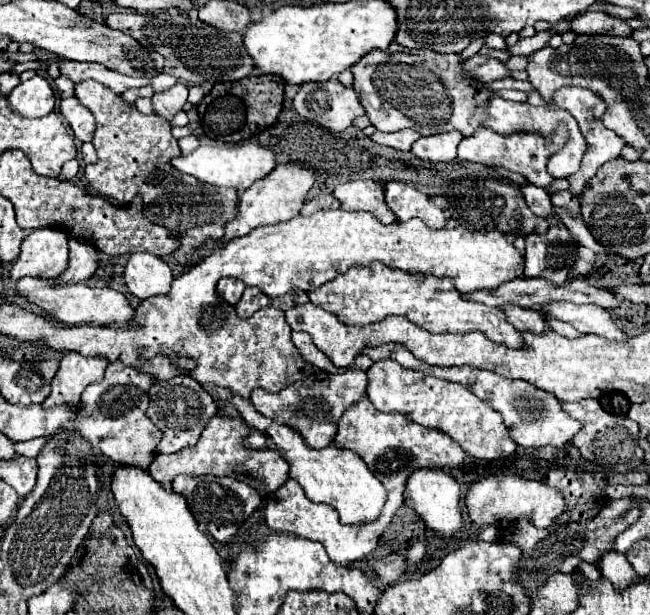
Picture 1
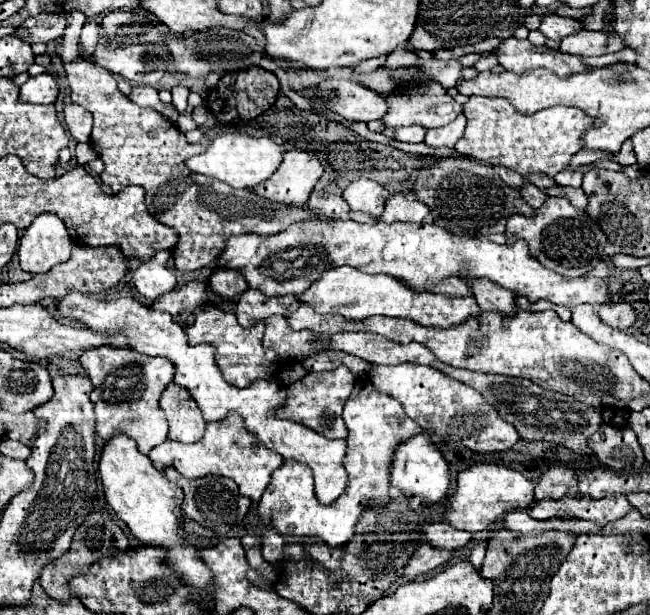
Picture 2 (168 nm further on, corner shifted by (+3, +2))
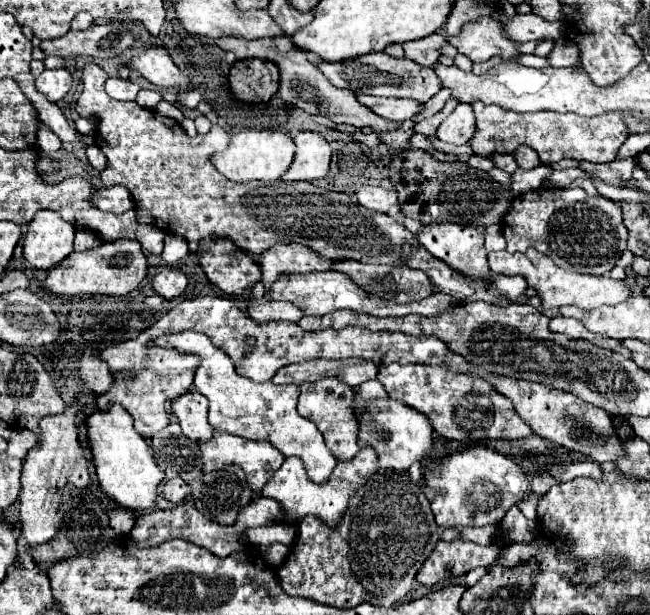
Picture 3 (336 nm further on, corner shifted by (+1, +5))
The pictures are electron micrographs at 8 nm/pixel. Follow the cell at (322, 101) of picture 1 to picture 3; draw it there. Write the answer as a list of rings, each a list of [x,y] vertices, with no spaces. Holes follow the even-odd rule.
[[[356,95],[356,99],[366,105],[376,115],[388,121],[404,121],[420,111],[420,103],[414,99],[394,99],[394,97],[372,97],[372,95]]]

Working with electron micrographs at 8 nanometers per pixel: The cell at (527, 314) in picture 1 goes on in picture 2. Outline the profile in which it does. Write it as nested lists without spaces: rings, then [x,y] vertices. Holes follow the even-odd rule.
[[[468,280],[466,284],[472,288],[472,296],[482,310],[498,310],[506,316],[512,316],[516,312],[514,294],[508,292],[508,288],[492,284],[492,280]]]

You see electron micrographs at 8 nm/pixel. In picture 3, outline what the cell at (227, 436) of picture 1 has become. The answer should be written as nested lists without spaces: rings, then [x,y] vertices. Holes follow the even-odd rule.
[[[214,431],[212,439],[206,443],[200,443],[200,451],[202,451],[202,471],[210,473],[216,469],[222,469],[226,465],[238,465],[244,469],[248,485],[252,491],[260,491],[266,481],[272,477],[272,473],[276,469],[280,469],[280,465],[284,463],[282,453],[278,453],[278,449],[274,449],[270,443],[266,441],[250,441],[238,435],[230,435],[230,433],[222,433],[222,431]]]

